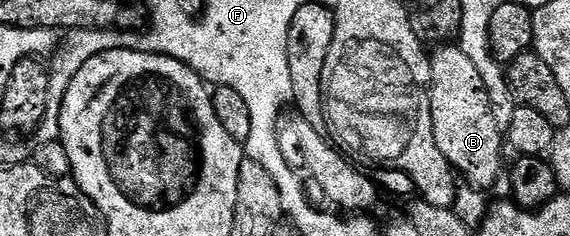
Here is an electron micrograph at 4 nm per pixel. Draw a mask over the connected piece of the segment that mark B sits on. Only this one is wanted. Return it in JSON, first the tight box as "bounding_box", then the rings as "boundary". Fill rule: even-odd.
{"bounding_box":[431,44,506,188],"boundary":[[[459,44],[437,46],[431,51],[432,60],[432,119],[434,120],[434,140],[438,144],[438,152],[446,156],[446,160],[457,175],[464,174],[467,185],[477,188],[489,188],[500,178],[500,169],[504,166],[504,150],[506,138],[502,133],[502,123],[494,116],[494,108],[490,104],[490,96],[486,84],[482,84],[482,75],[474,68],[474,60],[462,52]]]}

